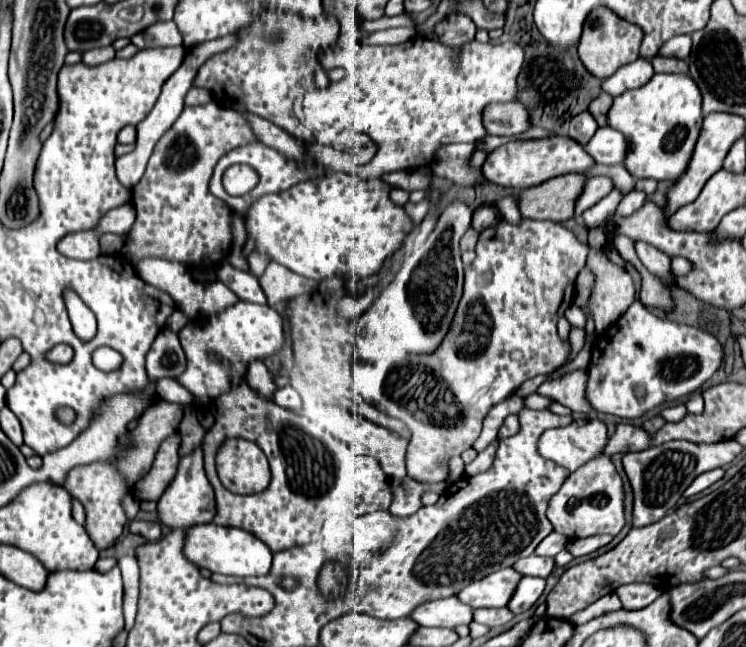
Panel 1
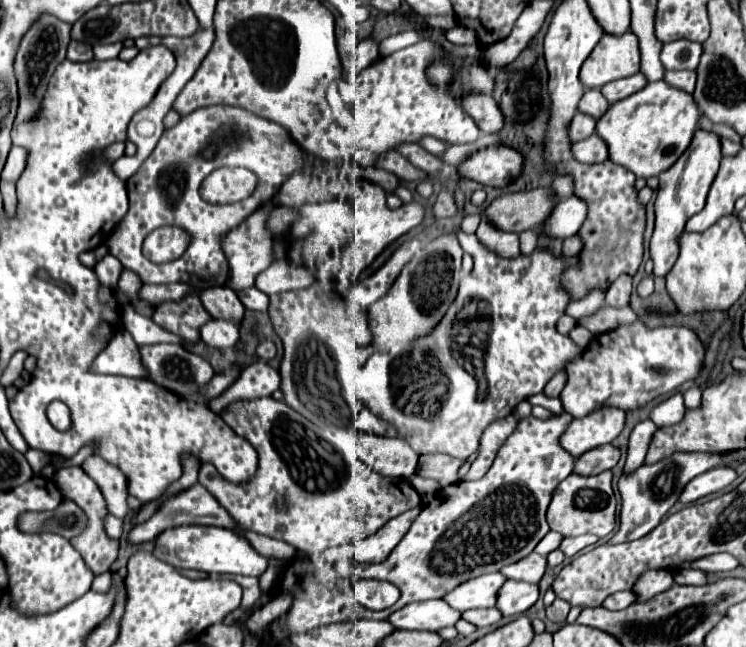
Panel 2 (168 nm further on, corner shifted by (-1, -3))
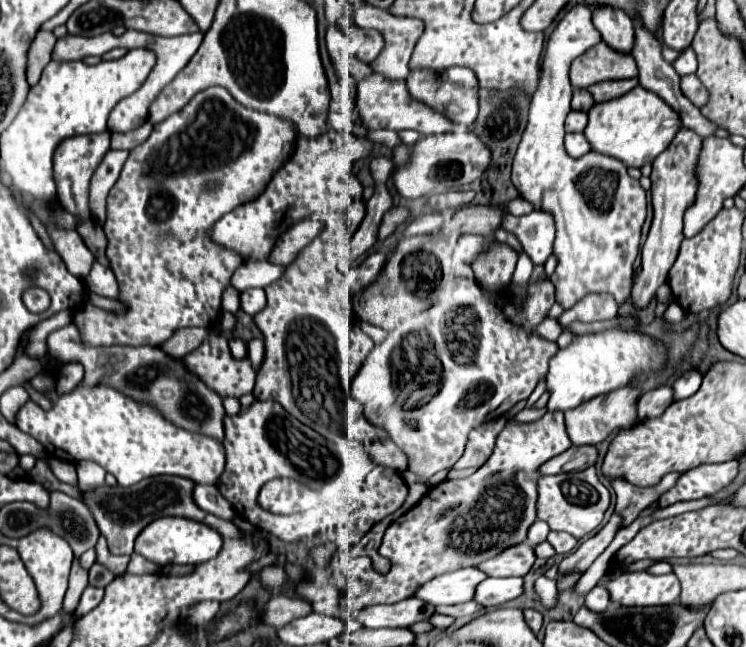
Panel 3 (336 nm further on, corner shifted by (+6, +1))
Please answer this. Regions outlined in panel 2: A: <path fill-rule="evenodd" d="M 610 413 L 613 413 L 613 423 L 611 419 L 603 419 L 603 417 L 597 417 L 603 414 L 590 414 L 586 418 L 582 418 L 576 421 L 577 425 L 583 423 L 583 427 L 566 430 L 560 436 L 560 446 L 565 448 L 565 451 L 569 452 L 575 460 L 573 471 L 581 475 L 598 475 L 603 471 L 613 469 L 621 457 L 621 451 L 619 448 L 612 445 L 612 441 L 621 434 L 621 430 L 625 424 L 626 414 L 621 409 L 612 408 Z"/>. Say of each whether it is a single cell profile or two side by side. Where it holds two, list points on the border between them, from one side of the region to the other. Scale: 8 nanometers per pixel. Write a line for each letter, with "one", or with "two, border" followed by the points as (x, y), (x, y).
A: two, border (611, 443), (595, 446), (584, 452), (576, 460)

